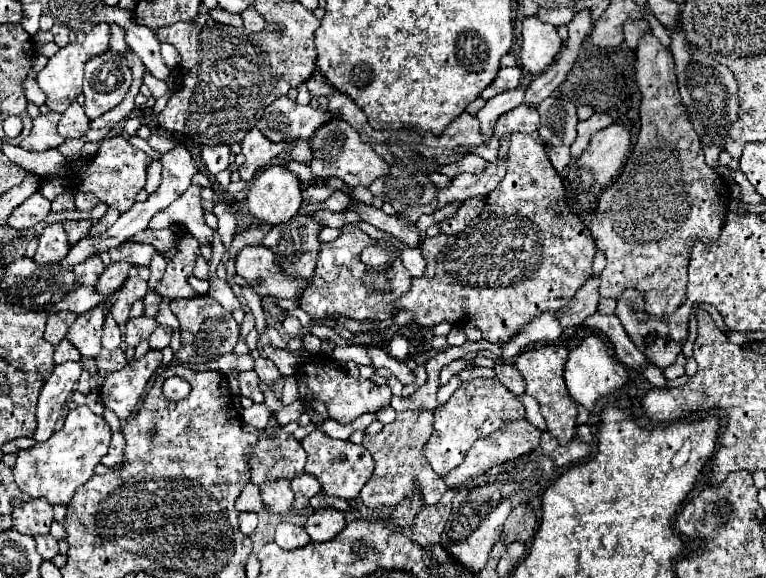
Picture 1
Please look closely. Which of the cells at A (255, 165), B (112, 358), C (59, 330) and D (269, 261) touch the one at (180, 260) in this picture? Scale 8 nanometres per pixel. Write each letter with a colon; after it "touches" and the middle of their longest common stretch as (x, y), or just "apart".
A: apart
B: apart
C: apart
D: apart

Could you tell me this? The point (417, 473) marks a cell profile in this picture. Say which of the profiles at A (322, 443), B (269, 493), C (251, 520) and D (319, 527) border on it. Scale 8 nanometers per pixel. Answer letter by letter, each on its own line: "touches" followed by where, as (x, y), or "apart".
A: touches (372, 470)
B: apart
C: apart
D: apart

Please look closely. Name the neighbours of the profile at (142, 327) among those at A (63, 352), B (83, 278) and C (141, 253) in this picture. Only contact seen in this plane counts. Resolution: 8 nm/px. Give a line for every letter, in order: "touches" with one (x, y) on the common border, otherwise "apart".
A: apart
B: apart
C: apart

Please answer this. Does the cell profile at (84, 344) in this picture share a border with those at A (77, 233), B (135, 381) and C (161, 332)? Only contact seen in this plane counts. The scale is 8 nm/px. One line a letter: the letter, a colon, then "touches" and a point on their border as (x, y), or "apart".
A: apart
B: apart
C: apart

